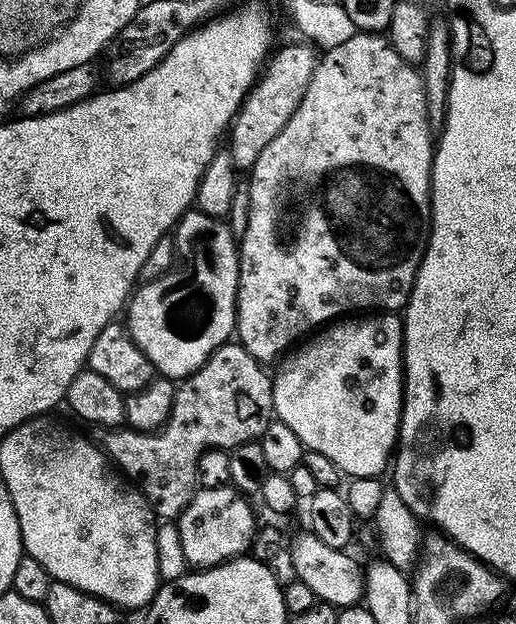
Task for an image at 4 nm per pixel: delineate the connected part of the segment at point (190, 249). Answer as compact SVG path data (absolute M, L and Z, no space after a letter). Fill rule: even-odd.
M196 210L186 212L175 225L175 256L177 261L168 272L158 280L144 281L130 295L123 320L129 337L135 346L139 346L139 350L143 350L143 354L147 354L154 369L162 377L180 382L186 376L198 372L210 354L234 335L237 327L237 283L241 273L241 257L238 241L234 239L228 223Z

